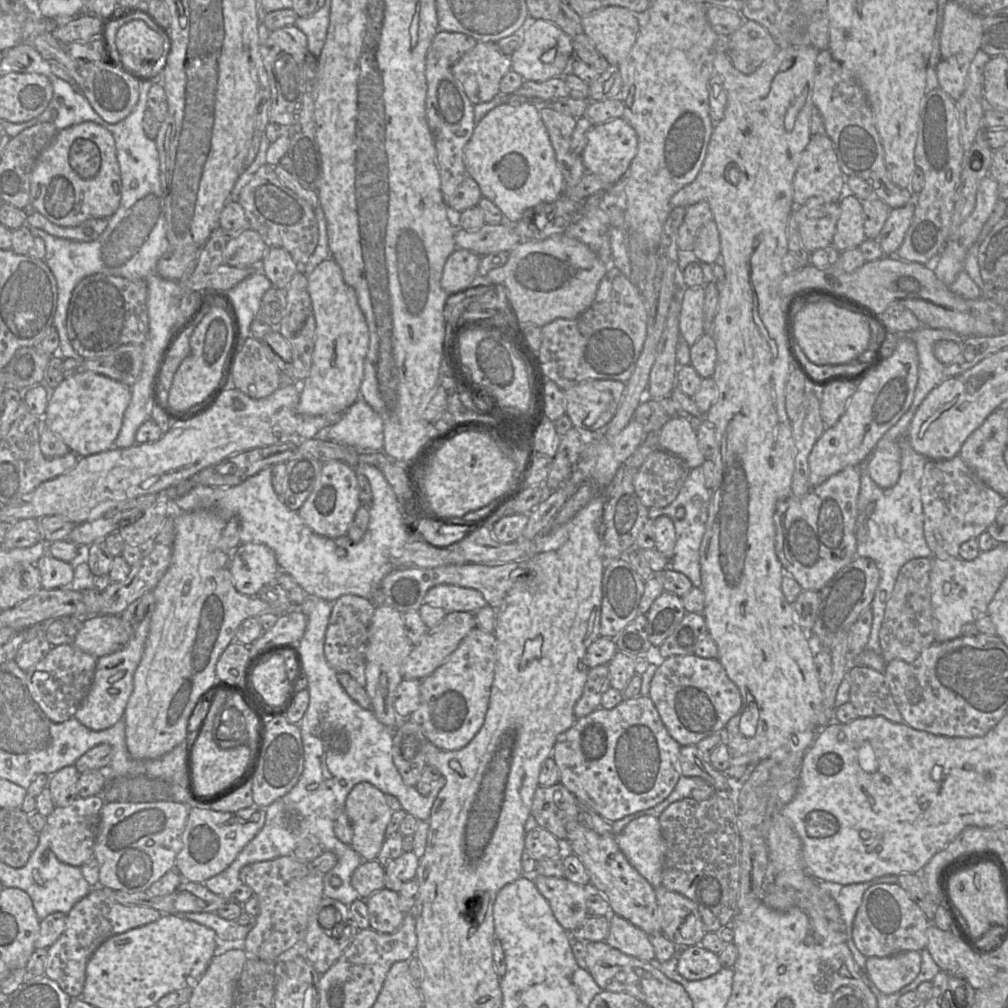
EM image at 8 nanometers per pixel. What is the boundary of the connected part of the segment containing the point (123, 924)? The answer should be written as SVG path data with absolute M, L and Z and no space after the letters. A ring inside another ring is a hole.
M101 886L92 887L90 893L87 896L85 896L84 898L82 898L80 901L78 901L73 906L71 911L67 914L65 930L59 936L59 938L54 942L54 944L51 945L48 948L48 953L47 953L48 956L47 956L46 967L45 967L45 976L47 976L51 980L55 981L59 985L59 987L65 993L67 993L72 999L79 999L79 998L81 998L81 994L82 994L82 991L84 989L84 984L85 984L85 980L86 980L86 965L87 965L89 959L91 958L91 956L94 954L94 952L97 950L97 948L103 942L105 942L108 938L110 938L112 936L115 936L117 934L121 934L121 933L126 932L128 930L131 930L131 929L134 929L134 928L138 928L138 927L144 926L145 924L154 922L154 921L158 920L162 915L172 915L172 914L162 914L161 912L159 912L159 911L157 911L155 909L152 909L152 908L120 904L117 901L115 901L113 898L111 898L112 891L117 891L117 890L112 890L110 888L103 888Z

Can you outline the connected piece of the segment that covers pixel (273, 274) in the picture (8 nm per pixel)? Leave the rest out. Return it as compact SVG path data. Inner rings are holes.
M272 247L267 250L256 269L267 276L273 287L286 290L292 277L299 272L299 267L285 249Z

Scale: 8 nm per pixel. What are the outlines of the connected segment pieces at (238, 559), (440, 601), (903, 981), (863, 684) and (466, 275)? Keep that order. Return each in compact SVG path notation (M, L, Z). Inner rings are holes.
M240 543L230 554L230 573L236 590L246 596L257 596L259 590L270 582L276 582L280 573L274 552L264 544Z
M440 584L430 588L423 603L432 607L443 608L447 613L475 613L488 606L487 601L478 590L451 584Z
M910 950L885 957L867 957L866 977L884 994L892 994L912 982L920 972L920 951Z
M850 665L847 676L851 685L849 702L859 717L882 716L896 724L904 722L883 672Z
M456 248L448 257L441 277L441 286L450 295L448 299L456 297L476 279L481 257L463 248Z

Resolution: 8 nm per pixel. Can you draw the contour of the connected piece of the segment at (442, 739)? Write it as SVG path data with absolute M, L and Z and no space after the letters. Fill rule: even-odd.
M475 627L433 673L420 681L420 704L408 719L417 723L428 742L439 749L465 747L481 729L489 706L497 660L494 633Z

